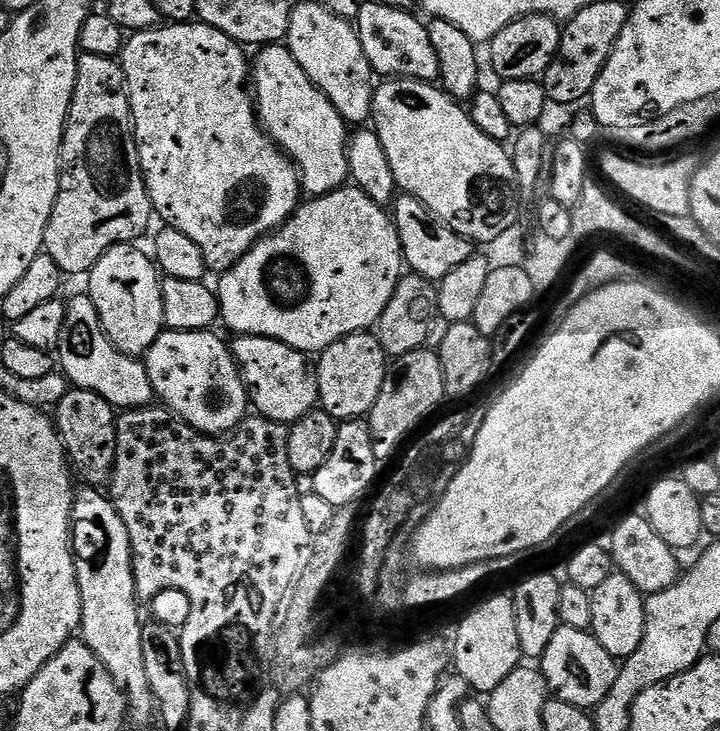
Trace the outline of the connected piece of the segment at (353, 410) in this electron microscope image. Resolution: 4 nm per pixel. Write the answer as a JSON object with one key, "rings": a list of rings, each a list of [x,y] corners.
{"rings":[[[371,331],[355,332],[319,353],[315,365],[316,381],[320,387],[319,407],[337,422],[356,422],[367,417],[388,375],[389,357],[385,356],[380,339]]]}

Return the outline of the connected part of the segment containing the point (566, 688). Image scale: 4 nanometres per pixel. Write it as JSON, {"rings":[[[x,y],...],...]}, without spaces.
{"rings":[[[561,626],[556,629],[554,638],[550,638],[550,646],[546,646],[538,667],[544,673],[544,681],[548,683],[555,699],[592,710],[602,702],[602,698],[606,698],[606,694],[610,694],[610,686],[614,686],[616,681],[618,660],[602,650],[591,631],[583,632]]]}

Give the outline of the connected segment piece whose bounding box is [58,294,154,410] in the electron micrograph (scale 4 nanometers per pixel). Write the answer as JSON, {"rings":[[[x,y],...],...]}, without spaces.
{"rings":[[[86,294],[67,301],[66,322],[58,349],[58,368],[68,378],[69,385],[82,390],[94,390],[117,410],[146,408],[153,403],[154,393],[146,366],[135,356],[122,354],[102,330],[98,310]]]}

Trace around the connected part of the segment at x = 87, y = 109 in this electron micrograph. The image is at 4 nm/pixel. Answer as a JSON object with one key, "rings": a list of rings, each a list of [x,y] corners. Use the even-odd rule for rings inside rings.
{"rings":[[[83,53],[76,61],[76,85],[60,147],[60,189],[44,231],[43,251],[58,262],[61,273],[83,277],[116,244],[136,242],[151,220],[154,209],[140,168],[123,67],[113,57]]]}

